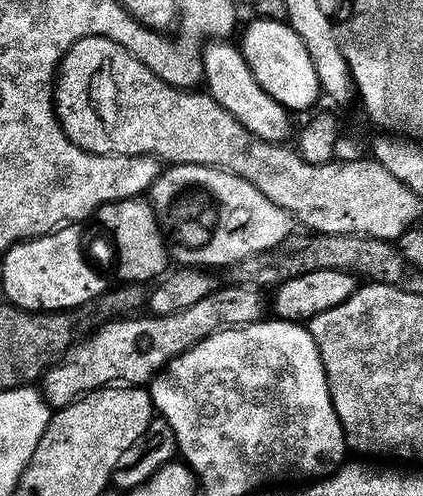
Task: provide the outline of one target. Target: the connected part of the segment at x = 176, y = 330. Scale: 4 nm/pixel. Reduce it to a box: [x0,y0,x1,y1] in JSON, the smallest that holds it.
[39,286,263,410]

